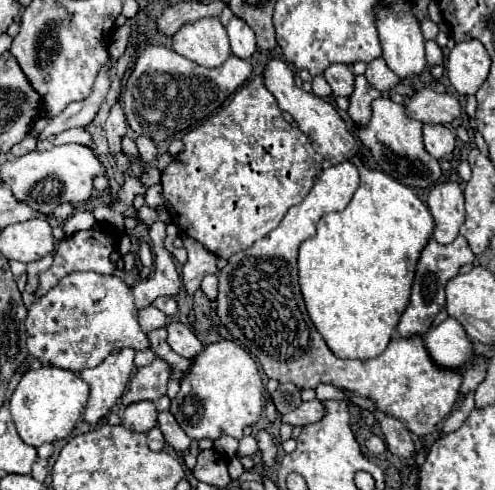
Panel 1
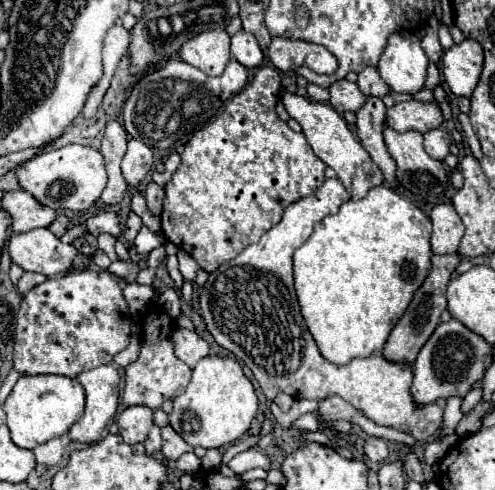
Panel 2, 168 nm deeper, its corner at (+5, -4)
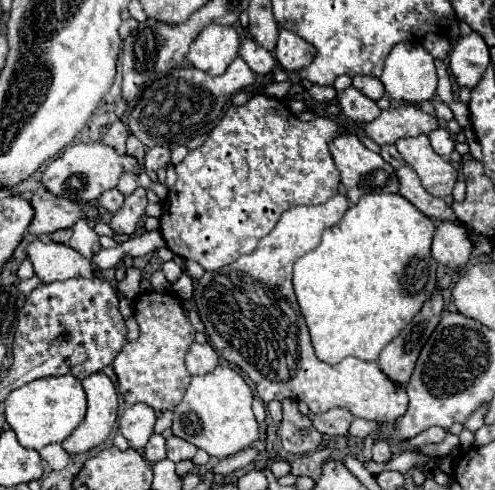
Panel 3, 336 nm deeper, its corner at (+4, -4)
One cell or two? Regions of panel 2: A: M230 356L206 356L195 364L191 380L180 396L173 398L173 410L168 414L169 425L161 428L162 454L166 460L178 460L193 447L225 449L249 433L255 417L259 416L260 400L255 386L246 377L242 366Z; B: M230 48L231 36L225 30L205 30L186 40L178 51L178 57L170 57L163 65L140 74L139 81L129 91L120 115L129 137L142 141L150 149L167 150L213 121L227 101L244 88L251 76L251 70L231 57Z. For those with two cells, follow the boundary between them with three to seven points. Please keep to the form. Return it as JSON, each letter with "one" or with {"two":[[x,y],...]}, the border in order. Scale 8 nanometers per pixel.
{"A":{"two":[[168,425],[180,436],[192,447]]},"B":{"two":[[177,57],[213,76],[219,75],[232,58]]}}

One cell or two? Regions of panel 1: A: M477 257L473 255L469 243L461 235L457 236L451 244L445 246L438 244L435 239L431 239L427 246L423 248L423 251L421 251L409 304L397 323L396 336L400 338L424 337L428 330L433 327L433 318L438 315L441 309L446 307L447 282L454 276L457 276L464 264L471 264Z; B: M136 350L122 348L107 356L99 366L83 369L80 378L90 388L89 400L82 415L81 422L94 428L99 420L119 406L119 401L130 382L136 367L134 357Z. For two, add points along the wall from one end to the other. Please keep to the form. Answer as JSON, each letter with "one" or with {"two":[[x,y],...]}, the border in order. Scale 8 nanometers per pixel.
{"A":"one","B":"one"}

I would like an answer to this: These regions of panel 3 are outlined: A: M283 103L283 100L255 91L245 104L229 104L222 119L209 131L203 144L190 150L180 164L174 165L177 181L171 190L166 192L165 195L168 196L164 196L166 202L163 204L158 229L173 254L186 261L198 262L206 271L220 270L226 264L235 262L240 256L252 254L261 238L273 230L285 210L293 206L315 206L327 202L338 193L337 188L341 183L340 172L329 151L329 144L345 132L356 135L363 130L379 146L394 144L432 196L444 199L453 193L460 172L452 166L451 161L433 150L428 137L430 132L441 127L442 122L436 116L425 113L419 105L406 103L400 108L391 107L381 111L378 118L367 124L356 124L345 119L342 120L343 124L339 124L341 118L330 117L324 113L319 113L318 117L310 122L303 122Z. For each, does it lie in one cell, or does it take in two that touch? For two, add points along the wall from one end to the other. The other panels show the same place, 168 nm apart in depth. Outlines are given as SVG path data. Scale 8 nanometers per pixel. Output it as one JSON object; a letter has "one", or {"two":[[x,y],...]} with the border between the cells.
{"A":{"two":[[427,135],[423,133],[403,137],[395,144]]}}

